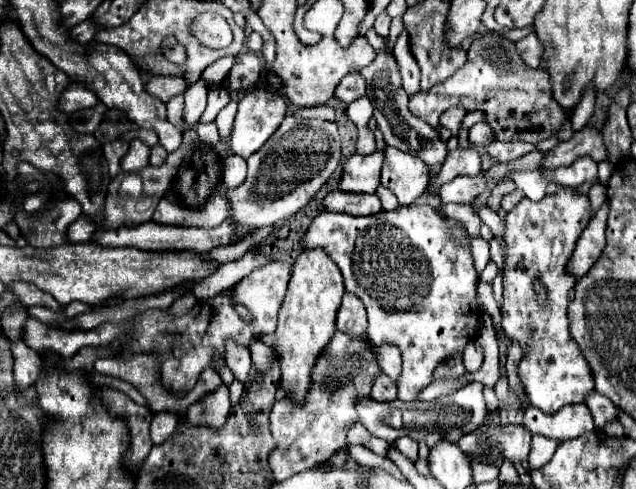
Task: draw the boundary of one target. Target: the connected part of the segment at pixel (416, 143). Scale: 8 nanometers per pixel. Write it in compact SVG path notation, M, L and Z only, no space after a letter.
M367 31L365 37L377 51L377 59L365 69L365 81L367 81L367 95L369 95L373 109L375 109L373 117L379 125L379 131L383 133L385 143L393 145L405 153L411 153L413 157L419 157L423 163L427 163L431 167L441 165L447 157L447 147L445 147L445 143L439 141L439 135L433 127L429 127L425 121L421 121L417 115L413 115L409 111L409 105L407 105L409 97L407 97L407 93L403 93L395 59L393 59L393 55L387 55L383 51L387 39L379 37L375 31Z

